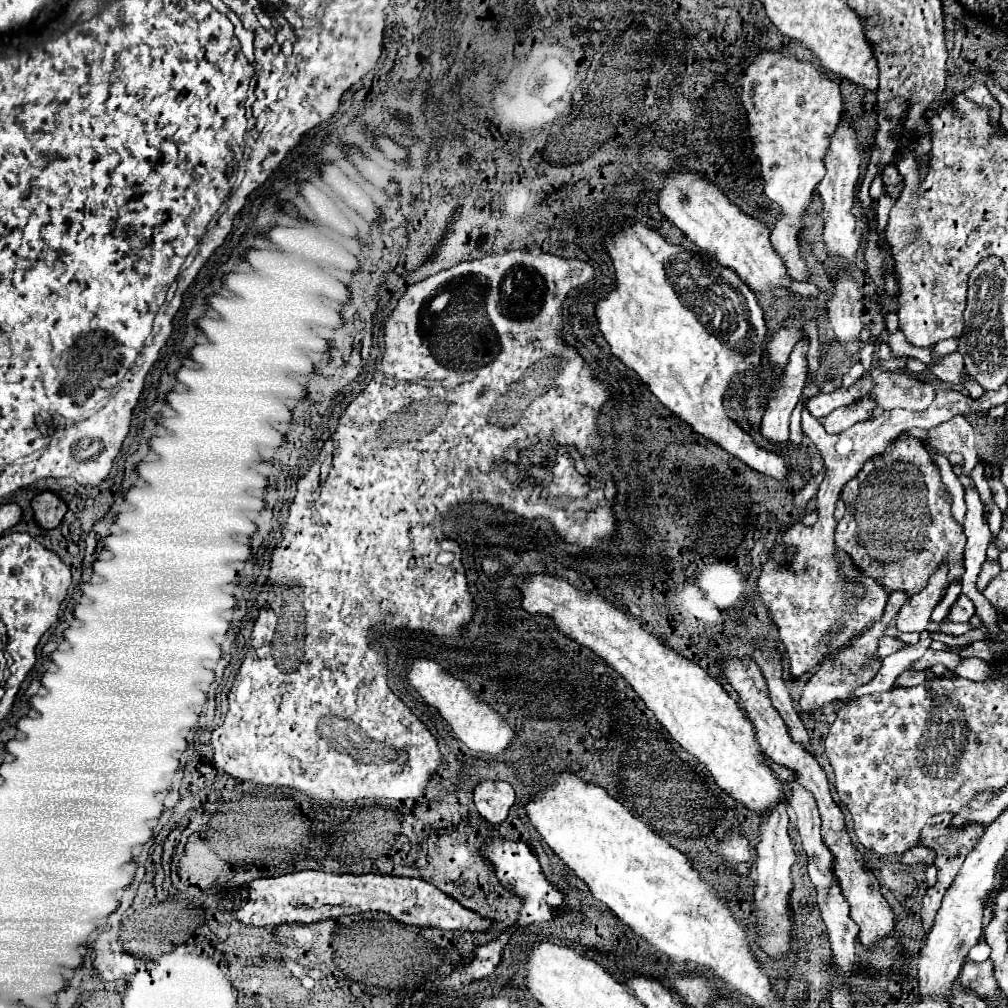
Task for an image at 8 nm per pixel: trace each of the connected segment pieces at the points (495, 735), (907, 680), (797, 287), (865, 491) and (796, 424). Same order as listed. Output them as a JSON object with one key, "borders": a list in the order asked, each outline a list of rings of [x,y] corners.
{"borders":[[[[415,659],[409,671],[409,683],[421,693],[421,697],[435,705],[435,709],[441,713],[441,717],[451,725],[455,735],[473,751],[483,751],[483,753],[503,753],[505,747],[511,743],[515,737],[513,729],[495,713],[487,703],[483,703],[463,681],[455,679],[447,671],[441,669],[439,663],[431,659]]],[[[924,671],[903,672],[895,681],[895,685],[901,687],[911,687],[911,685],[919,685],[926,680]]],[[[791,283],[791,291],[799,293],[801,297],[819,297],[821,295],[821,289],[817,289],[813,283]]],[[[901,433],[883,455],[871,457],[871,461],[865,461],[863,469],[847,481],[843,487],[843,501],[845,501],[845,517],[837,523],[835,533],[835,545],[837,549],[845,551],[855,565],[865,571],[867,577],[873,577],[881,581],[889,591],[907,591],[909,595],[919,593],[927,587],[929,575],[935,571],[935,567],[947,559],[949,561],[949,581],[959,579],[965,571],[963,567],[963,547],[965,547],[965,533],[955,523],[949,511],[949,495],[941,483],[939,469],[931,461],[927,449],[923,443],[907,433]]],[[[799,401],[797,409],[795,409],[793,415],[791,415],[791,435],[789,435],[789,439],[791,439],[791,443],[795,443],[795,445],[801,443],[801,435],[803,435],[803,431],[801,431],[801,403],[803,403],[803,401]]]]}

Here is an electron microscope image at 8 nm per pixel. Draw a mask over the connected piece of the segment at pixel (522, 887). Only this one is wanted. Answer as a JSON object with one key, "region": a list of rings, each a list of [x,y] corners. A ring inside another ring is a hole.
{"region":[[[495,835],[493,841],[485,843],[483,847],[483,855],[485,859],[489,859],[497,871],[497,877],[501,879],[501,883],[511,889],[515,895],[521,897],[523,901],[523,909],[521,909],[521,917],[519,917],[519,925],[533,925],[533,923],[543,923],[549,921],[549,915],[555,913],[557,905],[565,903],[565,893],[555,887],[541,871],[541,865],[537,861],[537,857],[533,855],[533,851],[529,849],[527,843],[511,843],[511,841],[503,841]]]}

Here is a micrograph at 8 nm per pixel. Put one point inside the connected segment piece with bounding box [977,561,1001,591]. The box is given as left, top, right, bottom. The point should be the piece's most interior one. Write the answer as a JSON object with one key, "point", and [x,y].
{"point":[990,570]}

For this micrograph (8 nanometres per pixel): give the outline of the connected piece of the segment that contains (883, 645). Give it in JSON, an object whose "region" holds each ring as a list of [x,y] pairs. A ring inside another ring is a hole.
{"region":[[[881,637],[879,639],[879,651],[877,651],[877,657],[887,657],[887,655],[891,655],[891,653],[895,653],[895,651],[899,651],[899,649],[903,649],[907,643],[903,643],[901,639],[897,639],[897,637]]]}

